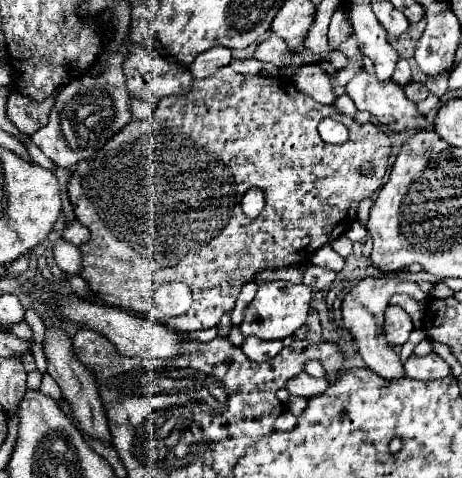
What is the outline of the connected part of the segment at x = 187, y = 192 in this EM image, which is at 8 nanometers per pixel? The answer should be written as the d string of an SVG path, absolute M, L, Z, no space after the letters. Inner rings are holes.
M228 66L224 68L222 76L210 76L206 80L194 80L194 90L188 96L162 98L160 104L156 106L154 114L148 120L132 120L110 142L106 142L106 146L102 146L102 150L98 150L98 154L94 154L94 158L90 158L86 162L78 162L78 166L72 170L72 176L68 180L68 198L74 206L74 214L76 214L78 222L90 230L90 240L80 246L80 252L82 252L80 276L88 282L88 288L102 302L106 302L110 306L120 306L124 310L150 314L152 302L154 302L154 292L162 284L184 282L190 286L194 302L186 314L170 320L168 326L176 328L176 330L192 332L192 330L206 330L206 328L218 326L222 314L226 314L234 308L242 286L246 282L254 282L258 272L268 270L268 268L272 270L272 268L298 266L298 264L310 262L312 254L318 248L336 240L352 226L352 222L356 220L356 208L358 208L360 200L364 200L366 196L372 196L382 186L382 178L386 174L388 158L391 154L390 138L374 122L358 124L358 122L350 120L350 130L352 130L350 140L346 140L340 146L332 146L332 144L322 142L316 126L324 118L340 118L340 114L334 106L324 106L320 102L314 102L310 96L302 94L290 78L284 78L284 76L244 76L244 74L236 74ZM366 160L370 160L374 164L374 172L370 176L360 174L360 164ZM250 188L260 188L266 196L266 206L260 212L260 216L256 216L256 218L248 218L240 208L240 198Z

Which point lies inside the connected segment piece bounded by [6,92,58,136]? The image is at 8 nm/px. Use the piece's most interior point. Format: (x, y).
(27, 116)

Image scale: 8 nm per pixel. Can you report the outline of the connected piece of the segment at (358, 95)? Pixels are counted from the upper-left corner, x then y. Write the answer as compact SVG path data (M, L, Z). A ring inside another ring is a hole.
M366 70L358 72L350 84L346 84L348 96L354 100L358 110L370 112L374 118L378 118L380 124L388 126L392 132L404 132L404 130L434 130L434 124L426 122L424 116L418 112L416 104L410 102L404 96L404 90L396 82L380 82L374 74L368 74Z

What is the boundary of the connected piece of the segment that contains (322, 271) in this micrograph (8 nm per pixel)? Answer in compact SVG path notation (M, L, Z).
M306 266L306 272L304 272L304 284L306 286L312 286L312 288L328 288L334 280L336 280L336 272L334 270L328 270L328 268L318 268L318 266Z

